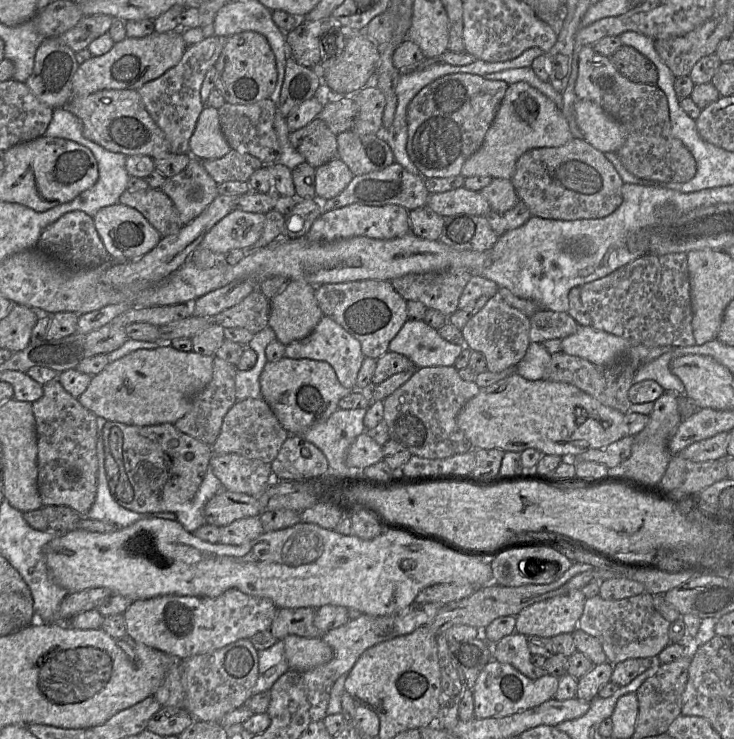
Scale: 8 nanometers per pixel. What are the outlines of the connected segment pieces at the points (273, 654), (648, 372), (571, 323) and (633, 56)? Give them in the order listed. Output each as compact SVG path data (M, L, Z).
M278 640L268 649L258 651L259 675L253 694L269 691L276 680L290 668L285 657L283 640Z
M672 351L662 354L648 363L642 364L634 375L634 383L644 380L654 380L659 383L665 391L674 391L676 394L684 395L685 388L681 380L670 370L670 362L677 358Z
M539 310L530 317L531 342L543 343L550 339L563 339L574 334L579 324L567 312Z
M623 45L609 58L618 72L630 81L641 84L657 83L658 70L655 64L636 49Z

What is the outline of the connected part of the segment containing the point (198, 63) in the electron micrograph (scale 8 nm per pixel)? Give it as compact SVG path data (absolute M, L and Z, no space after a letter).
M210 36L189 46L177 65L138 89L148 113L170 143L172 154L189 154L190 138L205 107L200 94L202 83L206 73L215 66L227 41L226 36Z

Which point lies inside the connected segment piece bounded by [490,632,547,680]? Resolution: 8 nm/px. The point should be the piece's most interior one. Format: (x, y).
(513, 649)

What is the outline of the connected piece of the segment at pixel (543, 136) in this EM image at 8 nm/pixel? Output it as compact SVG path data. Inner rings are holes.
M526 82L510 84L481 147L465 161L461 175L511 179L517 159L526 151L563 146L572 139L568 121L552 100Z

